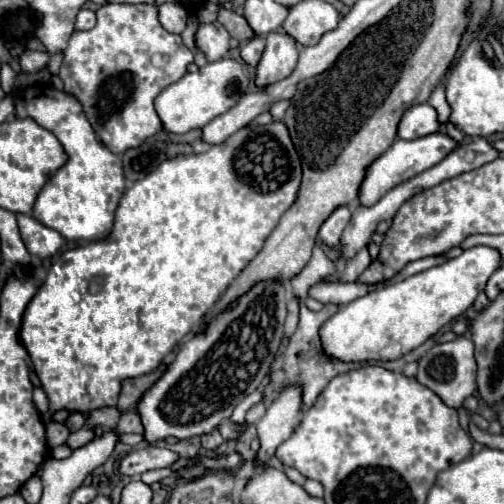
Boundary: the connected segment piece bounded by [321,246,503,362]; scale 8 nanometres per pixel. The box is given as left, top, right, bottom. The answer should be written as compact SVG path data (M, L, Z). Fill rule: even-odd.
M473 246L463 250L461 256L439 266L369 292L367 296L341 306L339 312L321 326L321 342L325 344L325 352L345 362L395 360L423 344L441 326L471 308L479 290L501 264L503 260L497 248Z

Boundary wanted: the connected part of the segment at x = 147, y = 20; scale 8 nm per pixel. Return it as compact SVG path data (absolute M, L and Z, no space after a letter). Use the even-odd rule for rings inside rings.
M107 4L97 12L97 26L87 32L73 32L67 48L63 50L61 80L65 92L75 96L87 120L91 122L99 140L115 154L123 154L129 148L137 148L149 136L163 130L161 118L153 106L155 98L163 88L185 76L187 66L193 62L193 52L181 42L181 36L167 32L159 24L157 6L153 4Z

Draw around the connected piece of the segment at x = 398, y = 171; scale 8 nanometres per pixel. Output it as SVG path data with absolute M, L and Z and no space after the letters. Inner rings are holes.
M429 134L429 136L421 136L421 138L415 138L415 140L395 140L391 144L391 148L381 154L371 166L369 166L369 172L361 184L361 192L359 192L359 202L363 206L371 206L375 204L385 192L389 192L393 186L413 178L415 174L439 164L447 154L451 154L453 150L457 148L457 142L447 136L447 134Z

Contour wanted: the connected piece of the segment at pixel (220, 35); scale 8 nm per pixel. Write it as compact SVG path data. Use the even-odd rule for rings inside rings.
M219 22L199 24L195 32L195 46L199 52L205 54L207 62L215 62L227 56L229 40L231 40L229 32L225 32L225 28Z

